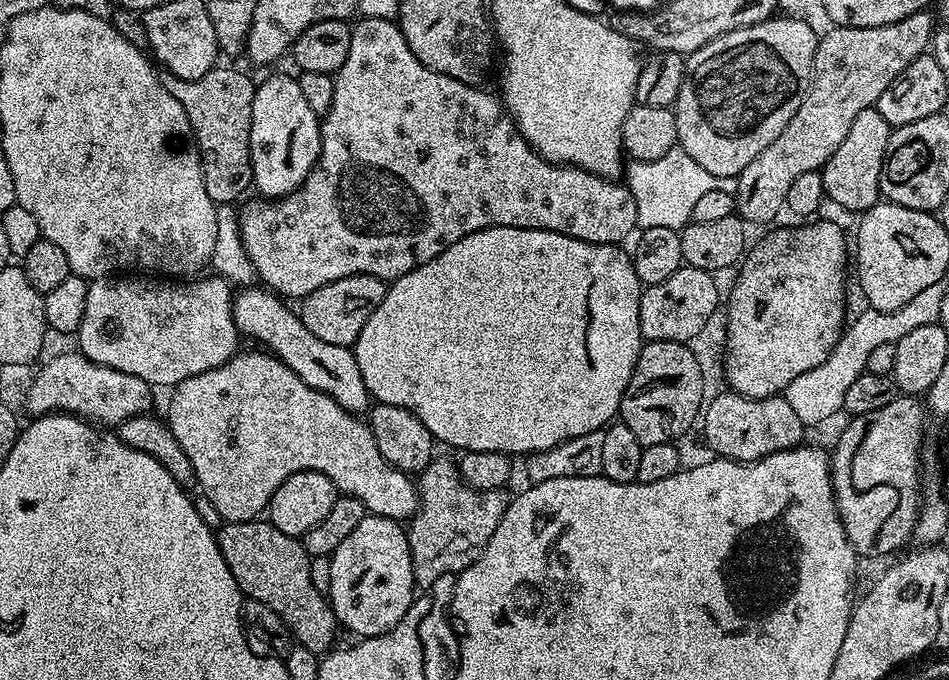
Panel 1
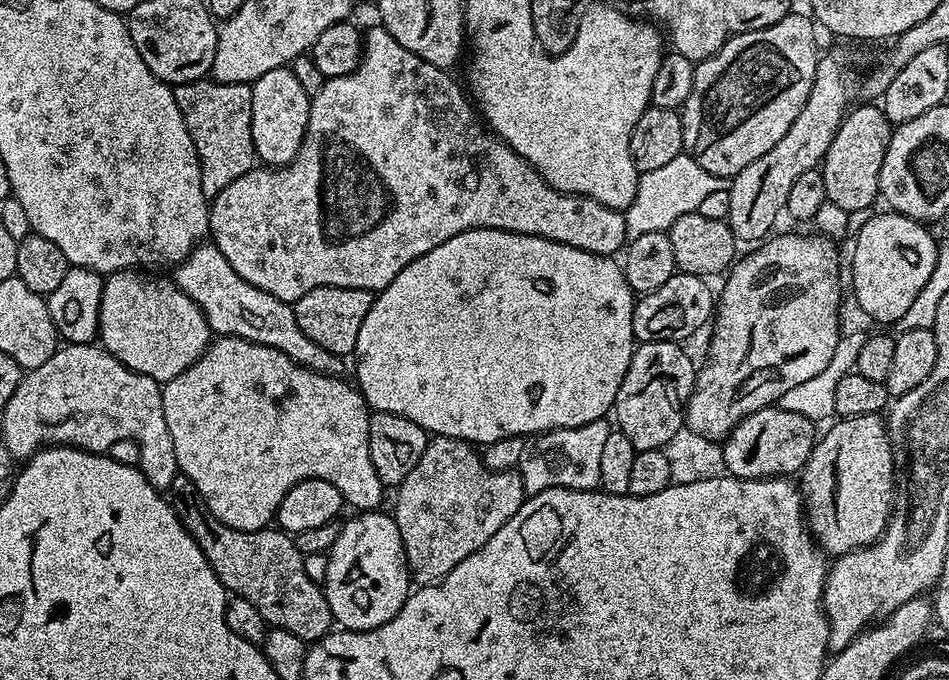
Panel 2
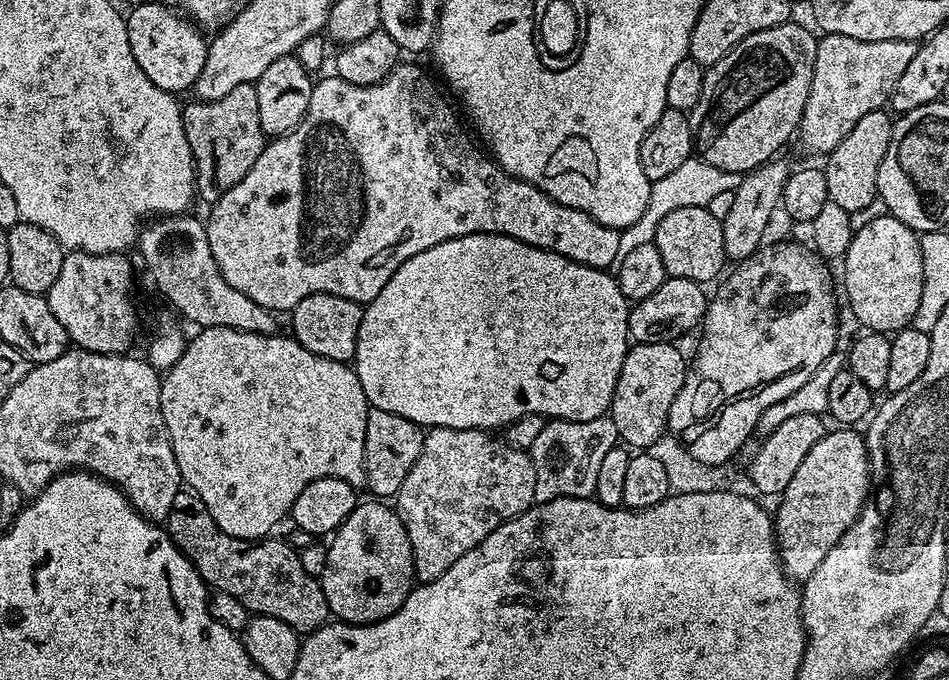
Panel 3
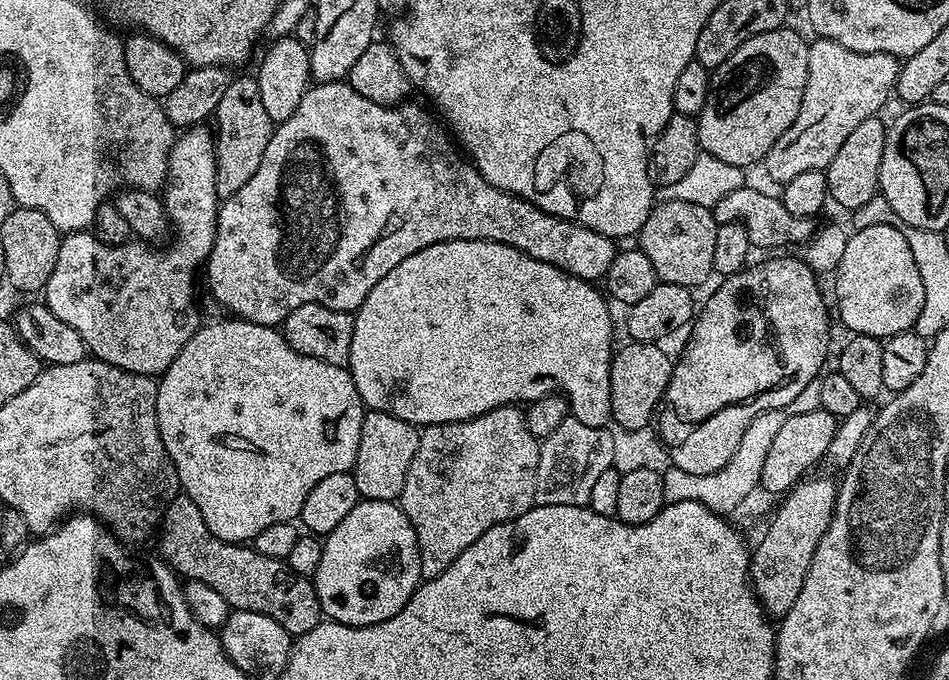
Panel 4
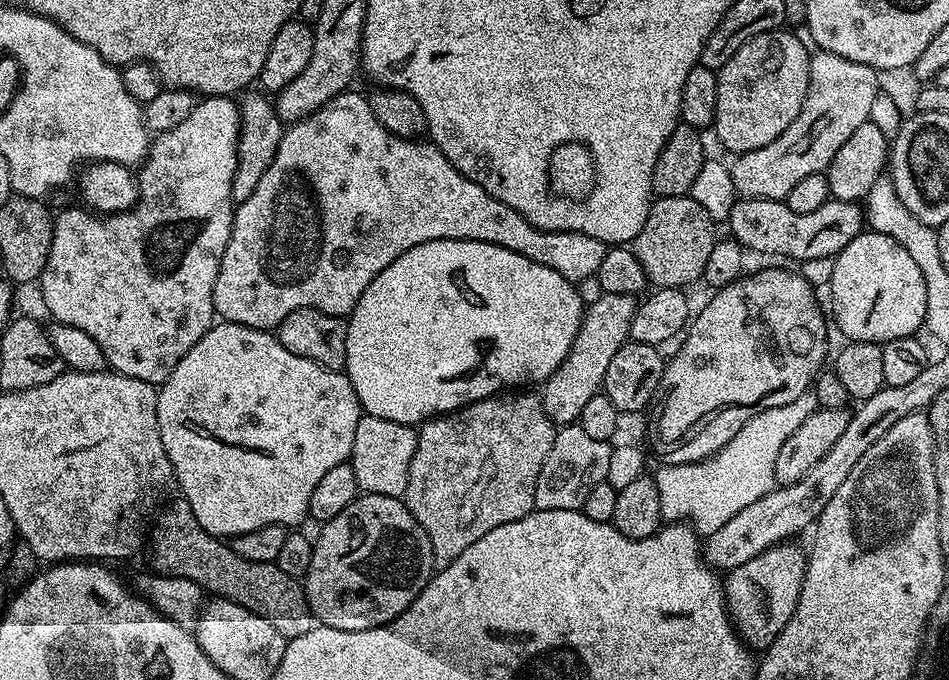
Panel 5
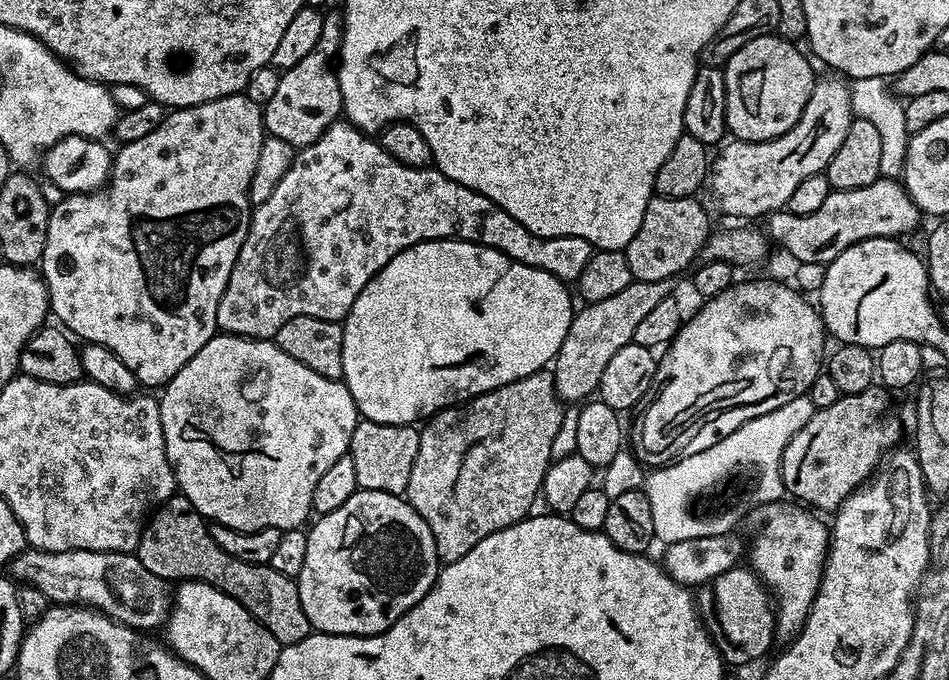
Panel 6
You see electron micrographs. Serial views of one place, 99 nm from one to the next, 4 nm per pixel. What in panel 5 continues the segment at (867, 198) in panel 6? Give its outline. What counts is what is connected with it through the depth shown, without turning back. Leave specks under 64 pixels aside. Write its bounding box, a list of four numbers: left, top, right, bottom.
[726,198,866,262]

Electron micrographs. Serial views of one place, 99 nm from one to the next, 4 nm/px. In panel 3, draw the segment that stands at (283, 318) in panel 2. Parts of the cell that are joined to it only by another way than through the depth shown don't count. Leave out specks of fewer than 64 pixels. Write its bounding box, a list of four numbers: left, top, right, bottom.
[140,215,277,336]

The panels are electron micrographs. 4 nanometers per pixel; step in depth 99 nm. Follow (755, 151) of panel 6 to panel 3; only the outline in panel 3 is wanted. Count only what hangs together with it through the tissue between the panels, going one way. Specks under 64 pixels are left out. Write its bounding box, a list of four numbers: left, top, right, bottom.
[798,32,915,156]

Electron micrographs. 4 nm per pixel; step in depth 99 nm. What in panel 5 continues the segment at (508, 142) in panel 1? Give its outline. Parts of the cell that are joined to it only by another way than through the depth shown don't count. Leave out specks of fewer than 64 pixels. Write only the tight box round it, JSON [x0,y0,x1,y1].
[214,90,609,330]

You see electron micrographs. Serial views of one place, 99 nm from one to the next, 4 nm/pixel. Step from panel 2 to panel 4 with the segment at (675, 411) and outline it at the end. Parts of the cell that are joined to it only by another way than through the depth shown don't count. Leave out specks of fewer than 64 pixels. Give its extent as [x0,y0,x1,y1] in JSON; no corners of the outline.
[610,342,673,431]

